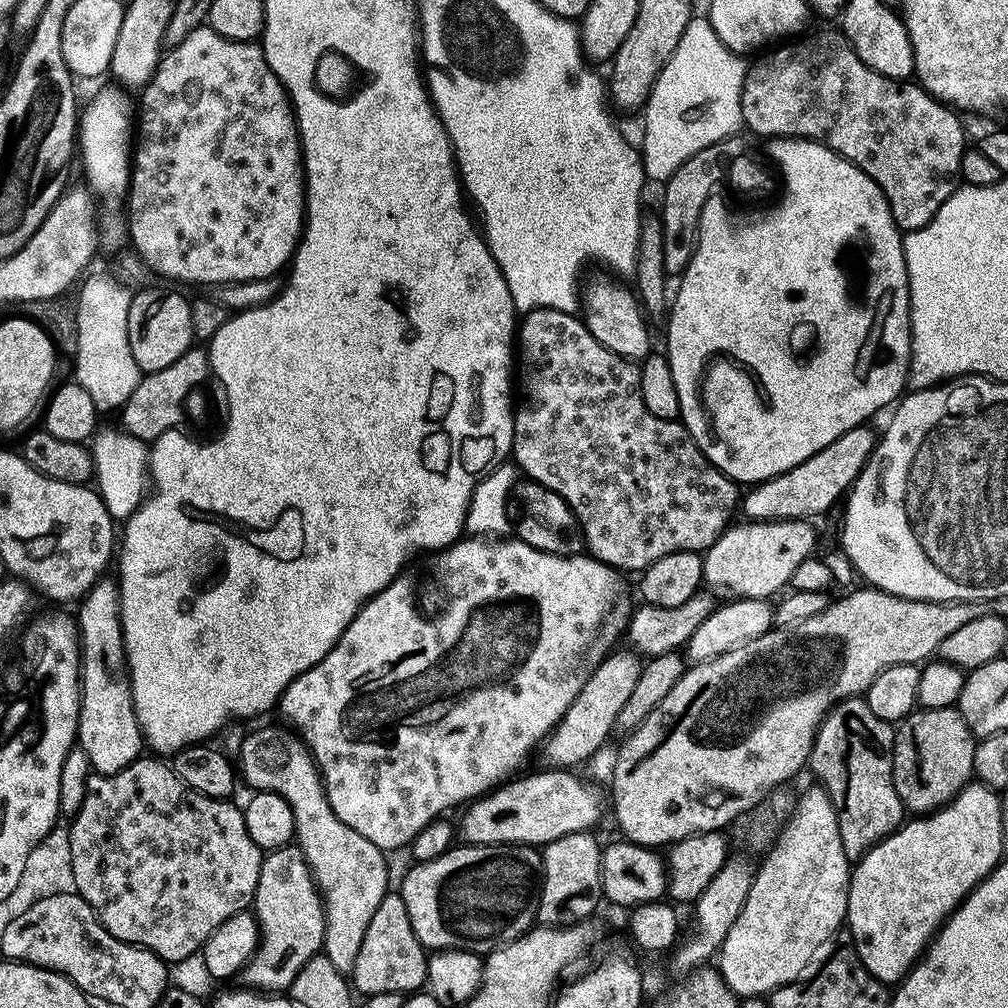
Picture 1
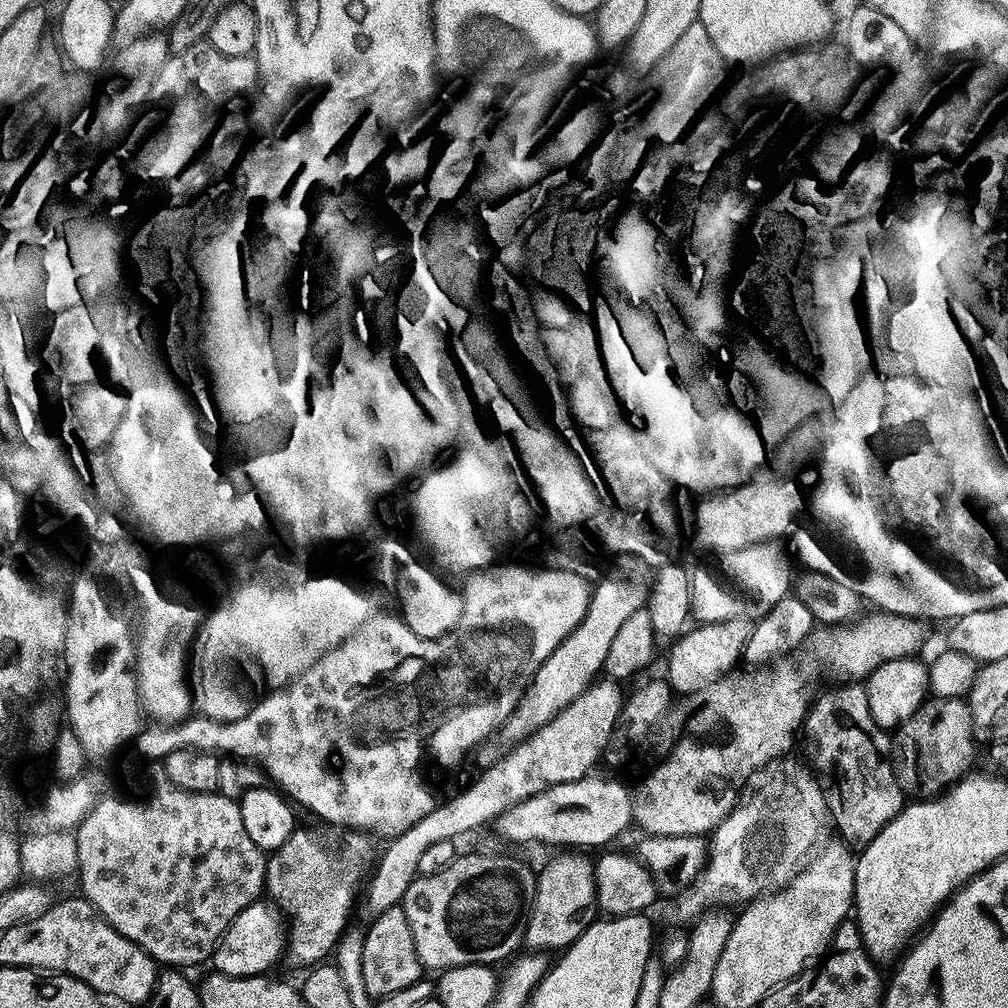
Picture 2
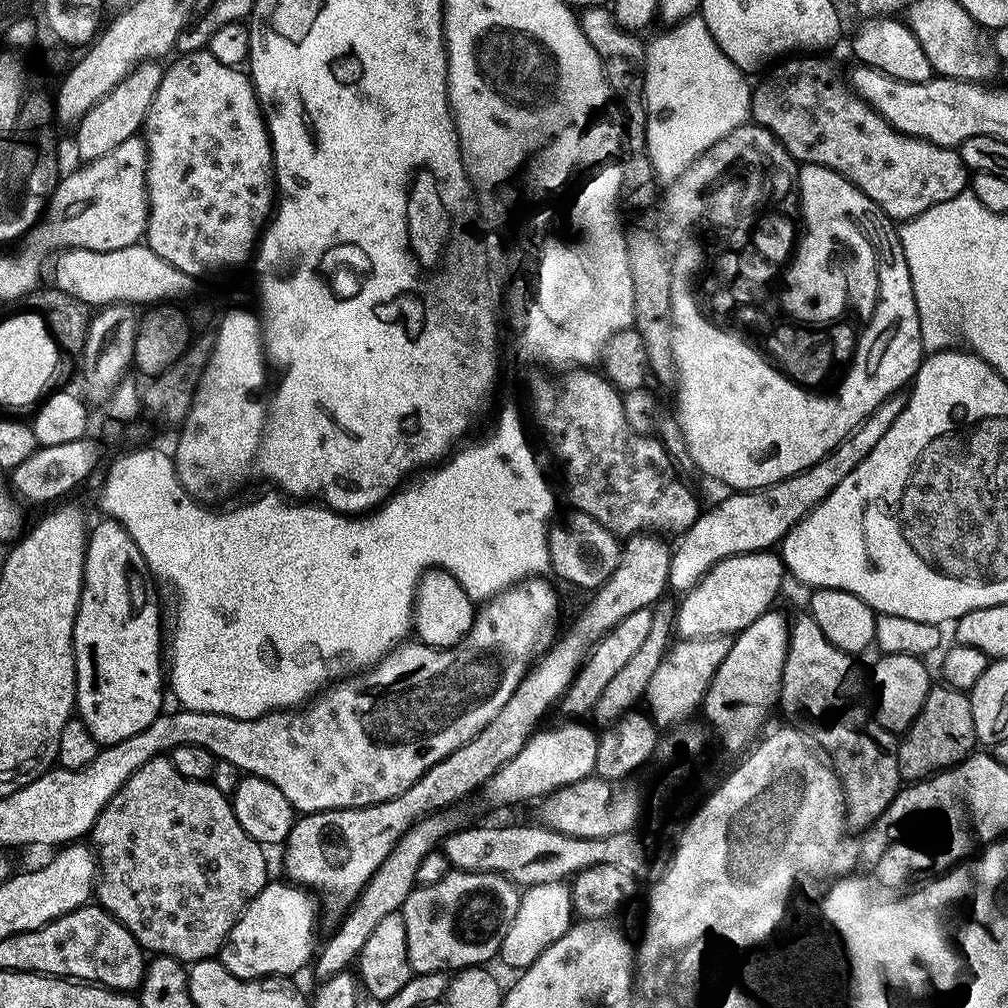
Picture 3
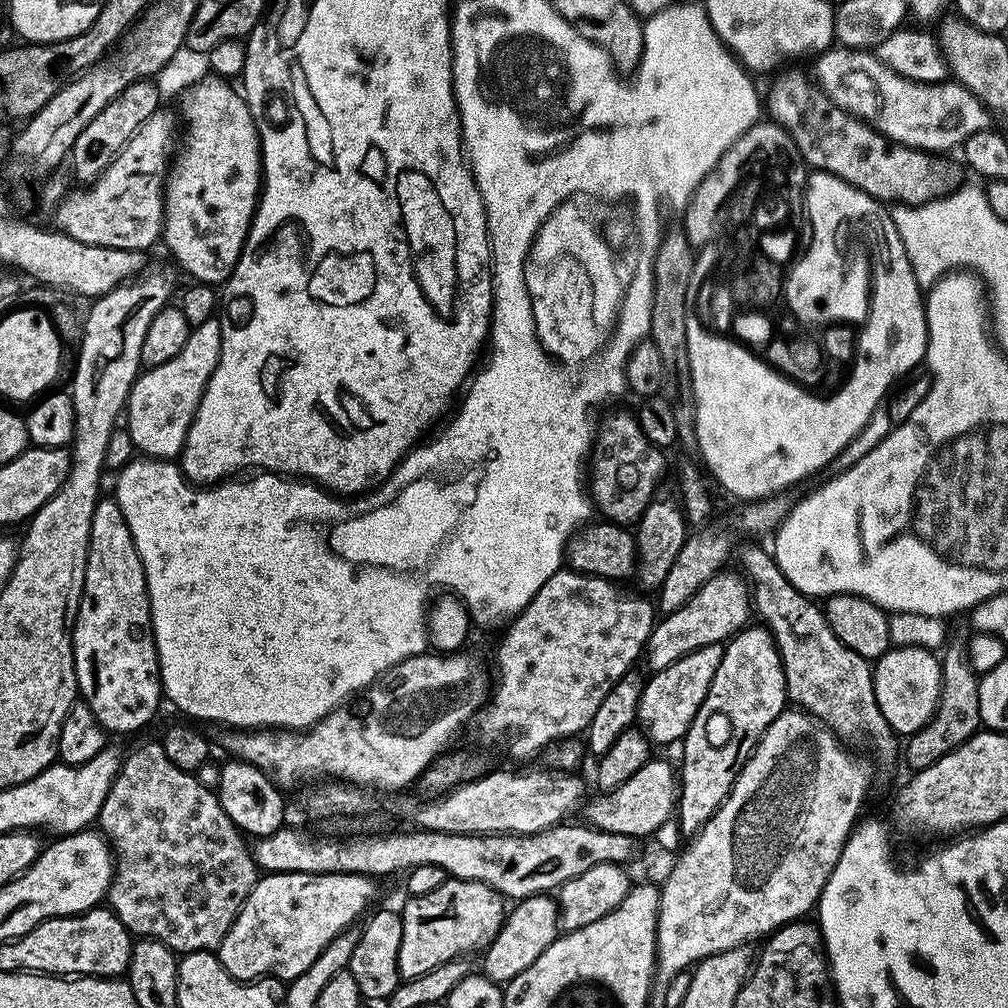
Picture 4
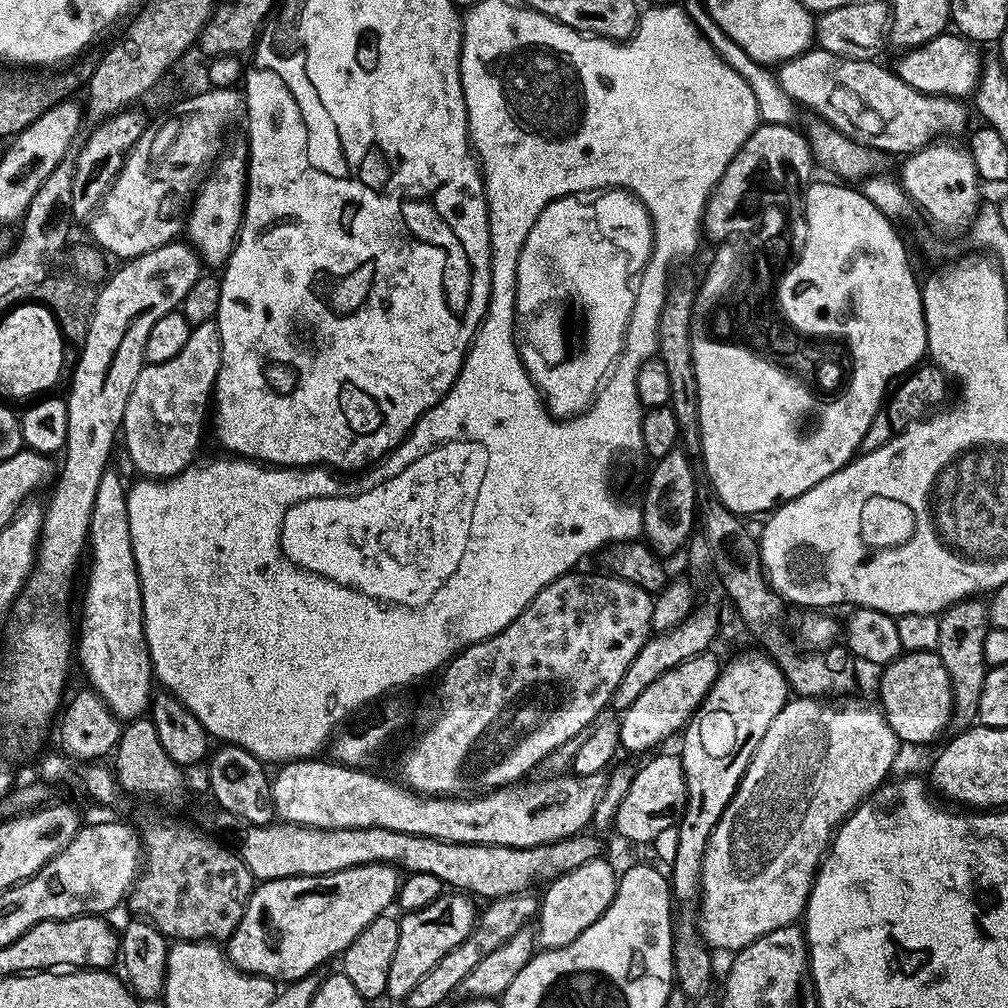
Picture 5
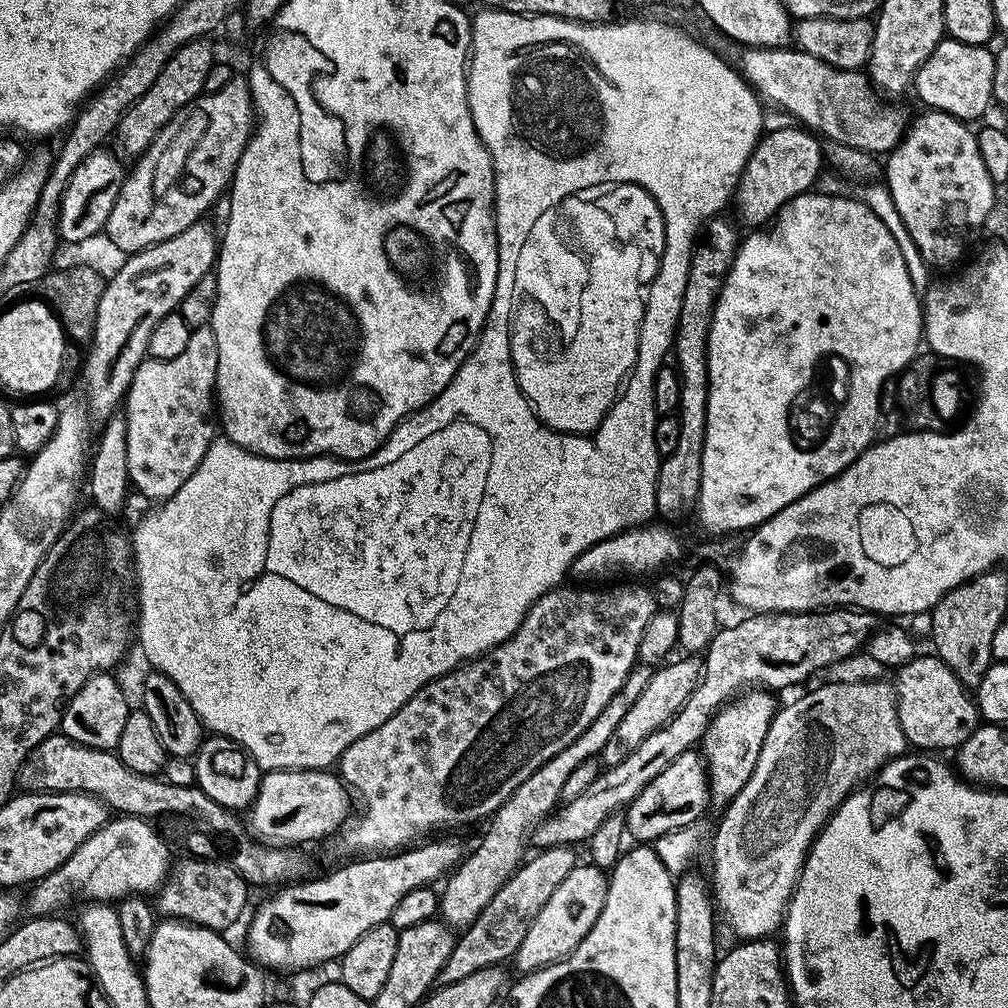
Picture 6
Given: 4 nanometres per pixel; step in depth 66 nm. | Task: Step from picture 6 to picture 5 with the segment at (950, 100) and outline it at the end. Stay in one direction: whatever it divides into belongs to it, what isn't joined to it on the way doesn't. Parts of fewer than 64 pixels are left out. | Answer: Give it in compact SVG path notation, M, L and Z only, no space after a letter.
M959 34L935 36L930 42L907 49L901 55L904 57L894 64L894 71L902 78L902 82L906 82L906 86L914 86L914 90L922 94L957 98L971 97L976 91L976 83L980 80L982 63L982 56L979 56L975 50L977 51Z

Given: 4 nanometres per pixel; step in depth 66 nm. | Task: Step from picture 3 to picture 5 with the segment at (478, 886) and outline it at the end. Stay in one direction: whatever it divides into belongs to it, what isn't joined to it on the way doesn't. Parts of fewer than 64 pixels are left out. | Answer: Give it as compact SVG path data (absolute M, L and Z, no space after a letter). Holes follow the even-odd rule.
M445 894L430 902L430 906L422 906L422 910L405 912L399 917L398 946L394 949L394 962L390 962L390 979L386 981L387 999L405 1000L410 990L414 990L418 978L422 978L422 974L428 973L448 953L449 945L462 942L472 933L478 919L478 908L471 902L464 894ZM440 936L445 936L449 945L440 944Z

